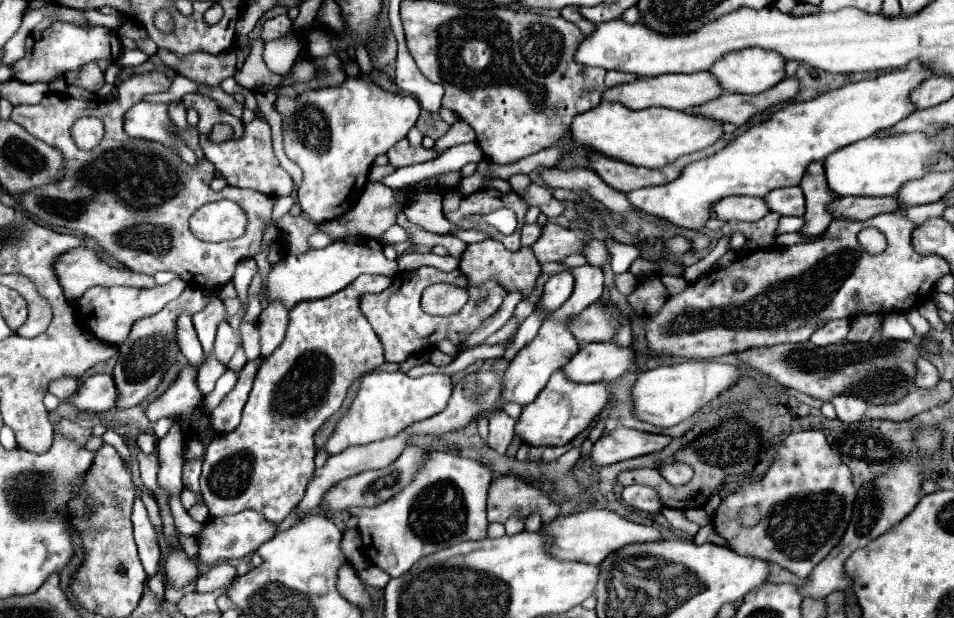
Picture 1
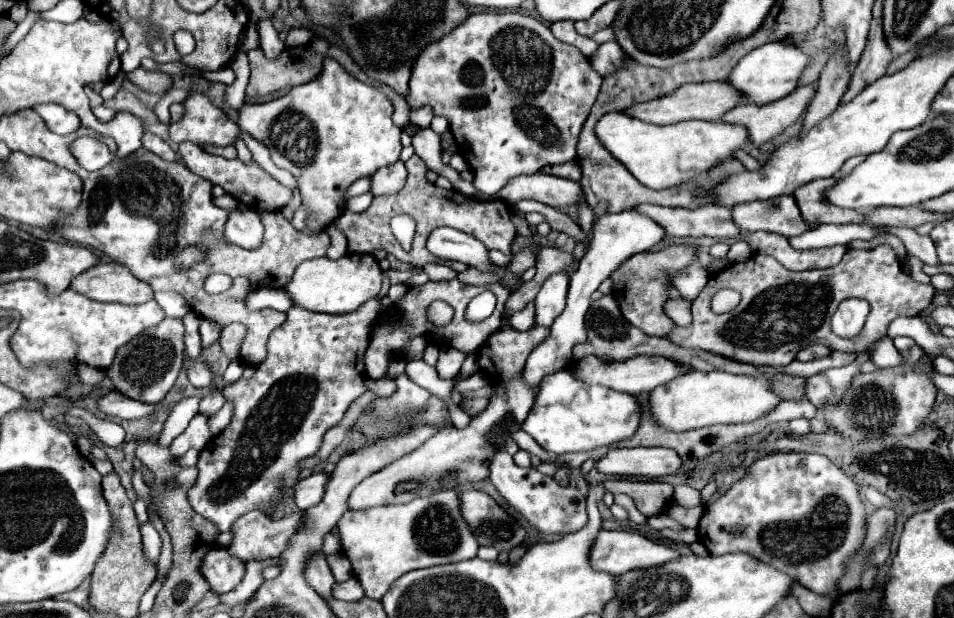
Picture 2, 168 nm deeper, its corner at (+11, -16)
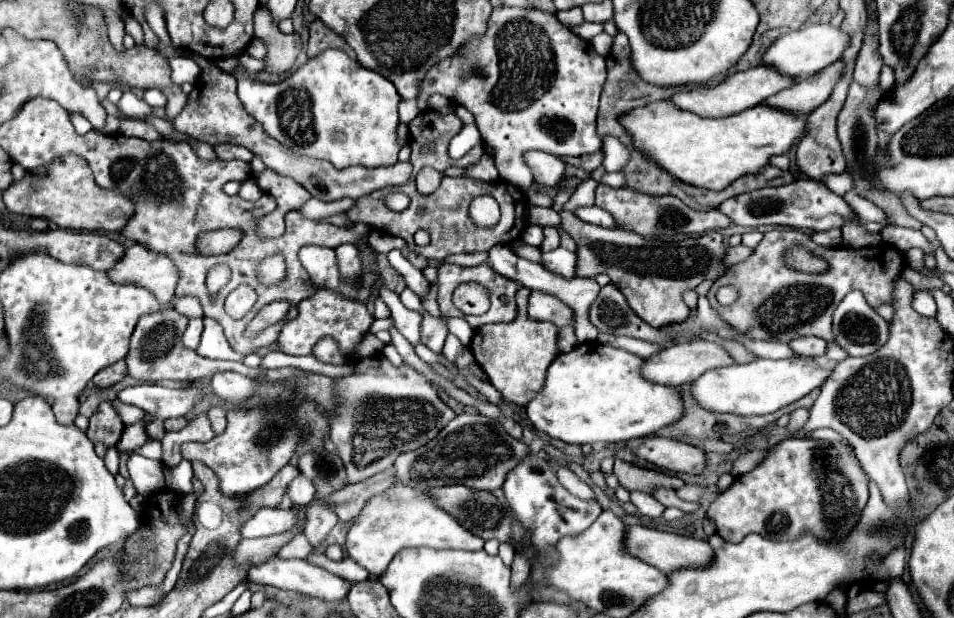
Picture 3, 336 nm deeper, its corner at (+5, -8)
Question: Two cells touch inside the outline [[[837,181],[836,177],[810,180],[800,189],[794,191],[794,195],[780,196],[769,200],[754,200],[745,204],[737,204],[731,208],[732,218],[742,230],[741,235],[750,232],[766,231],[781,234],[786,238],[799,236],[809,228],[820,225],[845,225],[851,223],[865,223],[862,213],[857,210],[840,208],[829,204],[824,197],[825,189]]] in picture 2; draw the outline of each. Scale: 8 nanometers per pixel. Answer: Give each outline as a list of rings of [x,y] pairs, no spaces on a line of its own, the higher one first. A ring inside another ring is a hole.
[[[836,177],[816,178],[816,180],[810,180],[804,186],[800,186],[800,189],[794,191],[793,196],[801,216],[810,228],[820,225],[865,223],[861,212],[833,206],[825,200],[825,189],[833,186],[836,181]]]
[[[793,195],[737,204],[731,211],[733,220],[742,230],[741,235],[762,230],[789,239],[810,228],[803,220]]]

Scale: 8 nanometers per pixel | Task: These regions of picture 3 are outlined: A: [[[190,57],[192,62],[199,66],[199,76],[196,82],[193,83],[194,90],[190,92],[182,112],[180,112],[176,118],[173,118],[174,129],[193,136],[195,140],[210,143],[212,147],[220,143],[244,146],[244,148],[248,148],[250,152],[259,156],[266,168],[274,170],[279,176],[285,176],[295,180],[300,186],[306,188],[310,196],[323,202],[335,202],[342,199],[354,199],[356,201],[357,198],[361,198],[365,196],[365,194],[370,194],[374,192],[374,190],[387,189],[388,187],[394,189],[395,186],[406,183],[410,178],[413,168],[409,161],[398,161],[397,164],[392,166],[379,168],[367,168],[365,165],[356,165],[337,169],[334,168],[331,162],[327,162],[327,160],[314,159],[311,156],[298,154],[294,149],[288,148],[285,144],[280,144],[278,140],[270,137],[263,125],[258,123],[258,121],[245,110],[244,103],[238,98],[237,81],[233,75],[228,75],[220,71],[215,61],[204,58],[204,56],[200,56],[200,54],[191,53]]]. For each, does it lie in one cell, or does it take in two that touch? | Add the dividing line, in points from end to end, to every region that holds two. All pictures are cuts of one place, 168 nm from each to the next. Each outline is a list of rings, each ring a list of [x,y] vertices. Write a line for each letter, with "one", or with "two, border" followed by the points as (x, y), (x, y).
A: one

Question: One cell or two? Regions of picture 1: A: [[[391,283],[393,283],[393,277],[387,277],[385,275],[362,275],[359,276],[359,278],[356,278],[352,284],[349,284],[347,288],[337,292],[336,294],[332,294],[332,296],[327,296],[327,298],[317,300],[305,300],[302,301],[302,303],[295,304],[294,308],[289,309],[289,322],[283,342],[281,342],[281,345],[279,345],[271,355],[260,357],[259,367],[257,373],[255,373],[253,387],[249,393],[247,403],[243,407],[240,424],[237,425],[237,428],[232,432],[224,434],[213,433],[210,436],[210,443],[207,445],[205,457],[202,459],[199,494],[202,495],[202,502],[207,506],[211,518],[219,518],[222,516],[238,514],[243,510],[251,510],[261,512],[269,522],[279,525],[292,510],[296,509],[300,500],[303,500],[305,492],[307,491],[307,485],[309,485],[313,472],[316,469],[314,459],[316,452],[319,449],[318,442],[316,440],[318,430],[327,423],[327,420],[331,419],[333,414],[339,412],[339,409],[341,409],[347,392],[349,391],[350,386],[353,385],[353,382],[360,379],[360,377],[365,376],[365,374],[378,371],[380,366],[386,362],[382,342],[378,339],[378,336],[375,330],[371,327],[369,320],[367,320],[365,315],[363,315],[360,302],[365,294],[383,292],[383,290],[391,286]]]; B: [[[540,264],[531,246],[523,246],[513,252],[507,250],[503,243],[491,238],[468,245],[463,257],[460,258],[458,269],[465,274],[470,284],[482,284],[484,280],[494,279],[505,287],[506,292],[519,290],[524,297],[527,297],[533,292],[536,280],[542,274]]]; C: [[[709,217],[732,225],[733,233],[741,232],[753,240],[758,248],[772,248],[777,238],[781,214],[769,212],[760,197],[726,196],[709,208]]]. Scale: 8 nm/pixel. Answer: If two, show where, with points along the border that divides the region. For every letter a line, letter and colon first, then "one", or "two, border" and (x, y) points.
A: one
B: one
C: two, border (768, 213), (755, 221), (735, 220), (731, 224)

